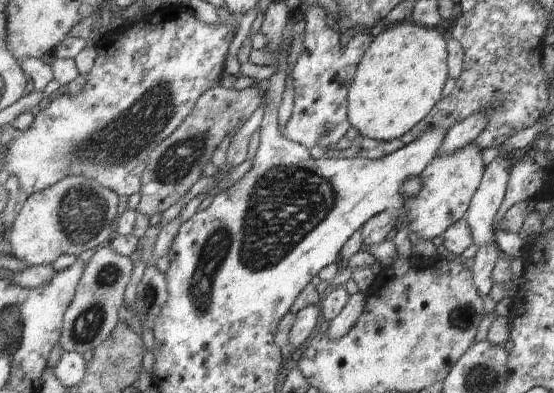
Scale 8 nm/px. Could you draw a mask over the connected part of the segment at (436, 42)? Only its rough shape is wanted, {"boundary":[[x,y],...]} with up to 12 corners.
{"boundary":[[377,30],[347,94],[359,134],[393,141],[449,78],[447,41]]}

